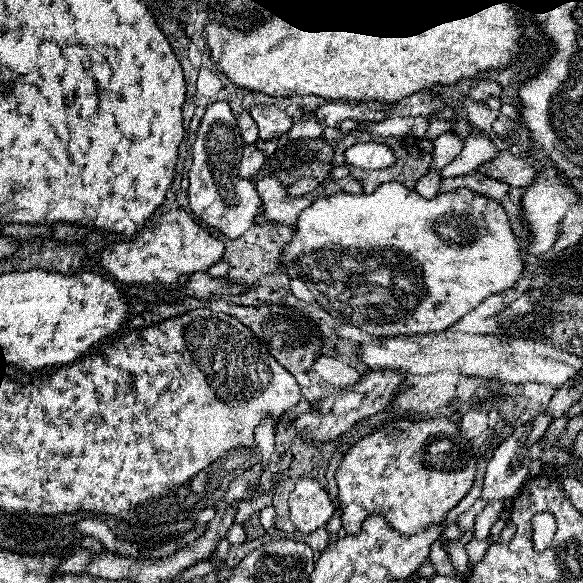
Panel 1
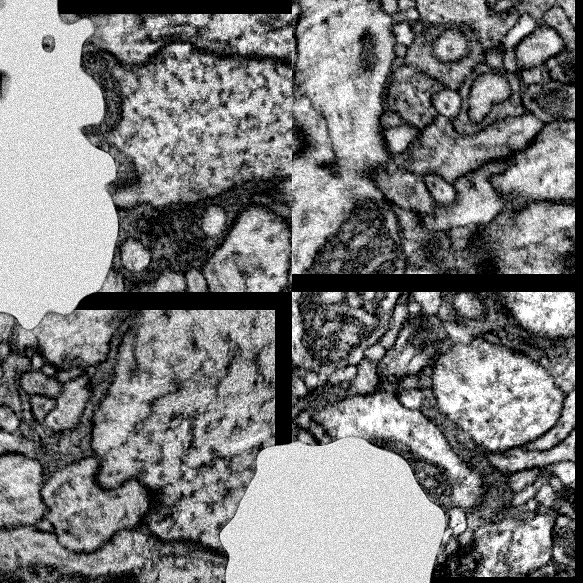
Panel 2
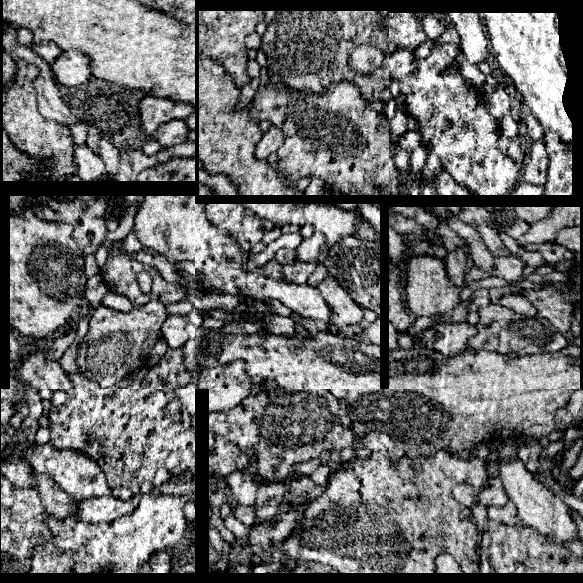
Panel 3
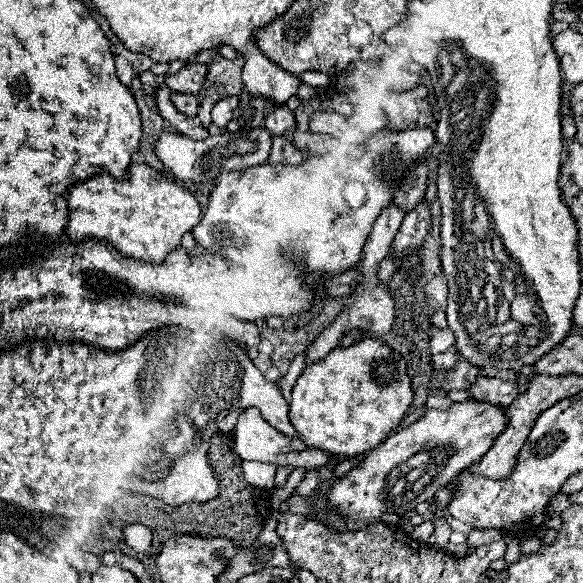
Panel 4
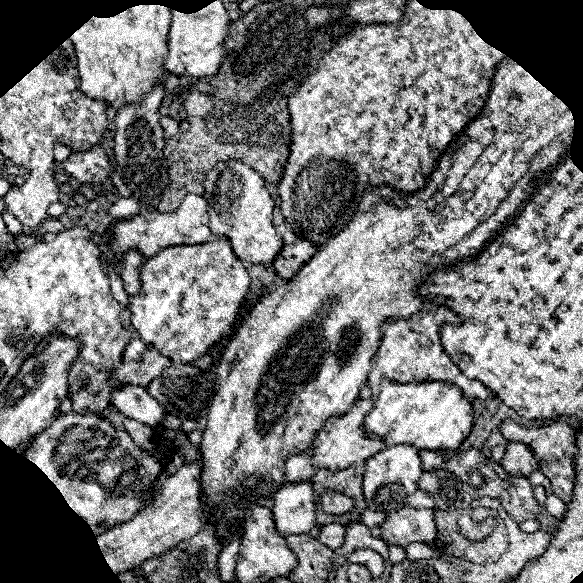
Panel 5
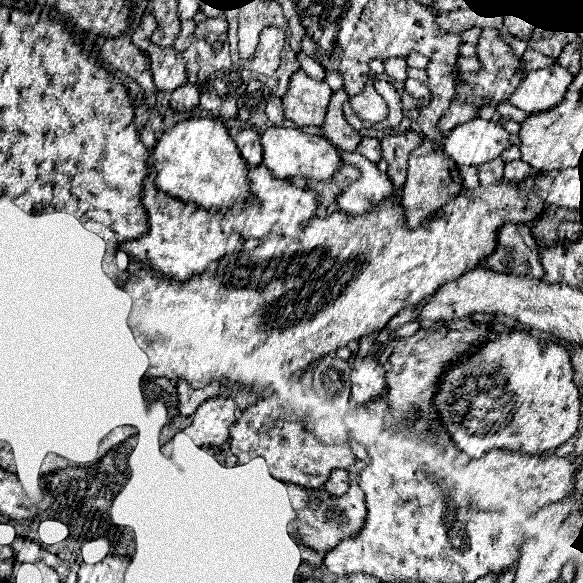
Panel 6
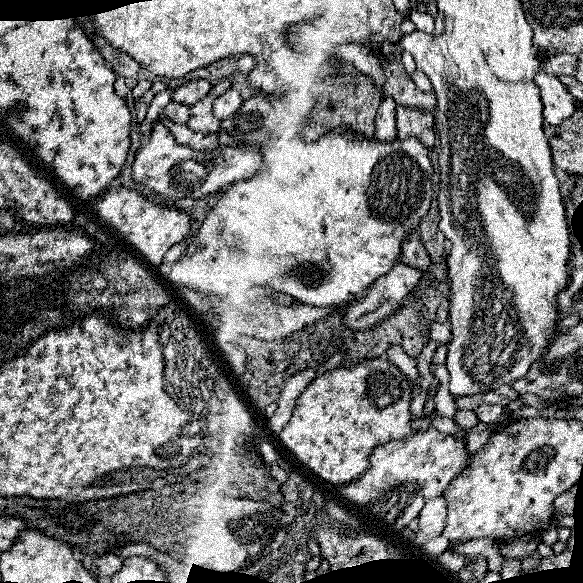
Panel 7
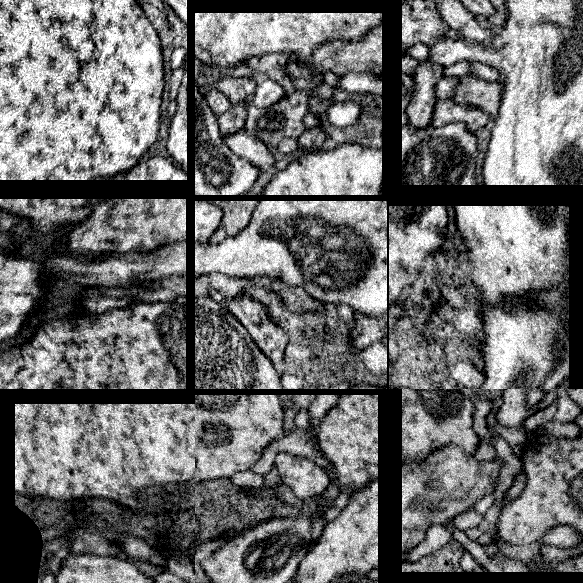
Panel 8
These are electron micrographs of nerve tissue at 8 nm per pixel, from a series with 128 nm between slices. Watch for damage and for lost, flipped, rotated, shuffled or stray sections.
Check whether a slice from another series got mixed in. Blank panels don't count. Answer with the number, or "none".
3

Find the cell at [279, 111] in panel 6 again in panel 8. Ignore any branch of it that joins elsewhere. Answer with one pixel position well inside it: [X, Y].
[313, 141]

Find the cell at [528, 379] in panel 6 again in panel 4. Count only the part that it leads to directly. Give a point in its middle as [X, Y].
[498, 176]

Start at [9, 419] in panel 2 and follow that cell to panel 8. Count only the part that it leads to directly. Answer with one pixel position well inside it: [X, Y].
[267, 94]

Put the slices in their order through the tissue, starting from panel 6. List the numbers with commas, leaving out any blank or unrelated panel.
6, 5, 2, 4, 7, 8, 1

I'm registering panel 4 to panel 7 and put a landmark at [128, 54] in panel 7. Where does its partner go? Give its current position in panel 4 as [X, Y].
[131, 39]

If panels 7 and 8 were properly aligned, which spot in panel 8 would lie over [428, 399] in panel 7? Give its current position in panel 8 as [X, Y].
[478, 405]

